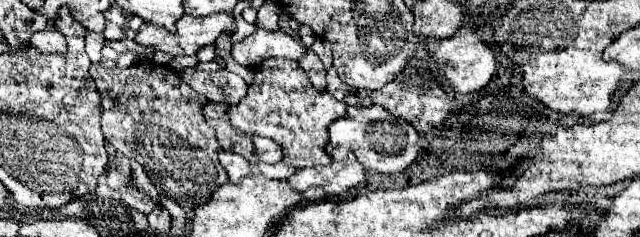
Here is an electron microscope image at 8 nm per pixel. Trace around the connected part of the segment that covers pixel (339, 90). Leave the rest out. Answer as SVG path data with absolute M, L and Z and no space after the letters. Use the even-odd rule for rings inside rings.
M330 68L328 70L328 88L326 88L336 100L344 100L346 96L350 96L350 94L360 94L360 90L356 90L356 88L350 88L350 86L346 86L344 82L340 82L340 78L338 78L338 74Z

